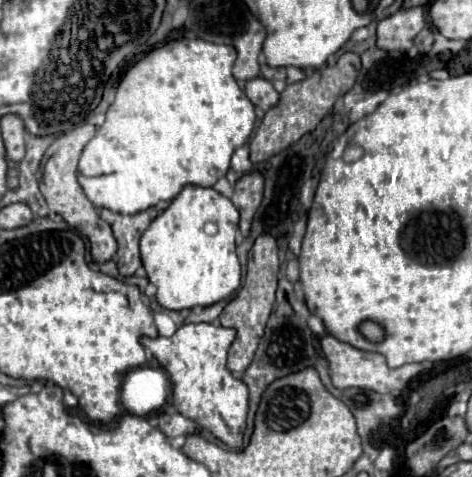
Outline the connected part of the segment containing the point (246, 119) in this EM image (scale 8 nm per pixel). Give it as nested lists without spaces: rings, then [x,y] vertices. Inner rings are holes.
[[[174,40],[136,62],[120,80],[116,100],[106,112],[106,122],[80,156],[78,182],[88,200],[98,208],[136,214],[156,206],[160,200],[174,200],[188,184],[210,188],[226,176],[234,150],[248,142],[256,122],[254,104],[232,76],[234,62],[236,50],[232,46],[206,40]]]

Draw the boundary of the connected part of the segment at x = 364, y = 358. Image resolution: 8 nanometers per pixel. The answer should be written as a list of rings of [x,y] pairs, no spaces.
[[[324,336],[320,344],[322,344],[322,352],[328,358],[330,368],[332,368],[332,384],[336,388],[340,388],[340,390],[344,390],[344,388],[366,388],[366,390],[374,390],[378,394],[404,390],[414,376],[430,370],[435,363],[424,360],[424,362],[408,362],[408,364],[404,364],[400,368],[388,368],[382,354],[358,350],[358,348],[354,348],[350,344],[344,344],[344,342],[336,340],[334,336]]]

